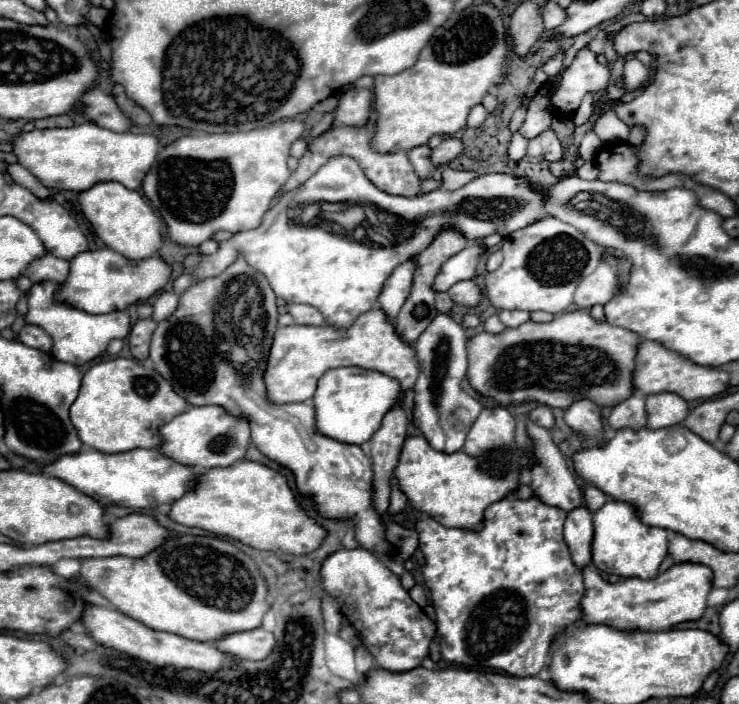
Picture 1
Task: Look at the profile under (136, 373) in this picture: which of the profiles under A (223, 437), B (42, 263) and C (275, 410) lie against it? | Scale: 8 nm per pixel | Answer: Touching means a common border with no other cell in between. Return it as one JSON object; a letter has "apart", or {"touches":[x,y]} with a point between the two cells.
{"A":{"touches":[167,422]},"B":"apart","C":{"touches":[170,384]}}

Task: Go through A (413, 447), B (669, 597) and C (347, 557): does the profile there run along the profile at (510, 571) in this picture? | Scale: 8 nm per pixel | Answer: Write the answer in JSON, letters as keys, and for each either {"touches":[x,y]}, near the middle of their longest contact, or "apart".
{"A":{"touches":[468,529]},"B":{"touches":[582,596]},"C":{"touches":[436,627]}}

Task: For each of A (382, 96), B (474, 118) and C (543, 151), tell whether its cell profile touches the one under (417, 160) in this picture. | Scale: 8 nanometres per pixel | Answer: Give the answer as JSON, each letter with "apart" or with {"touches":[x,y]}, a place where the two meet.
{"A":{"touches":[415,147]},"B":"apart","C":"apart"}

